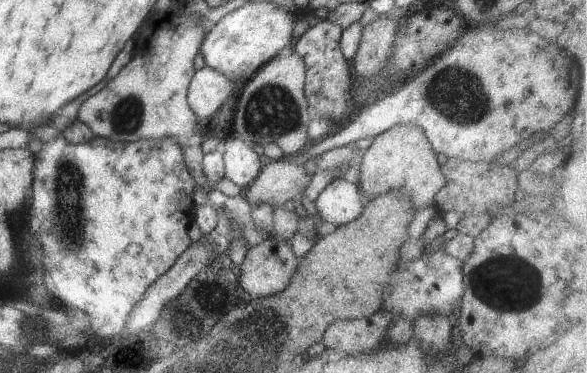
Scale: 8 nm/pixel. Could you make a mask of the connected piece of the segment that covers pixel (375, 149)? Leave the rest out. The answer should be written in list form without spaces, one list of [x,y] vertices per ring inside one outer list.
[[[405,123],[387,129],[372,139],[372,144],[359,164],[363,200],[369,200],[393,189],[403,189],[409,191],[412,196],[415,214],[428,207],[447,182],[436,157],[437,153],[419,125]]]

